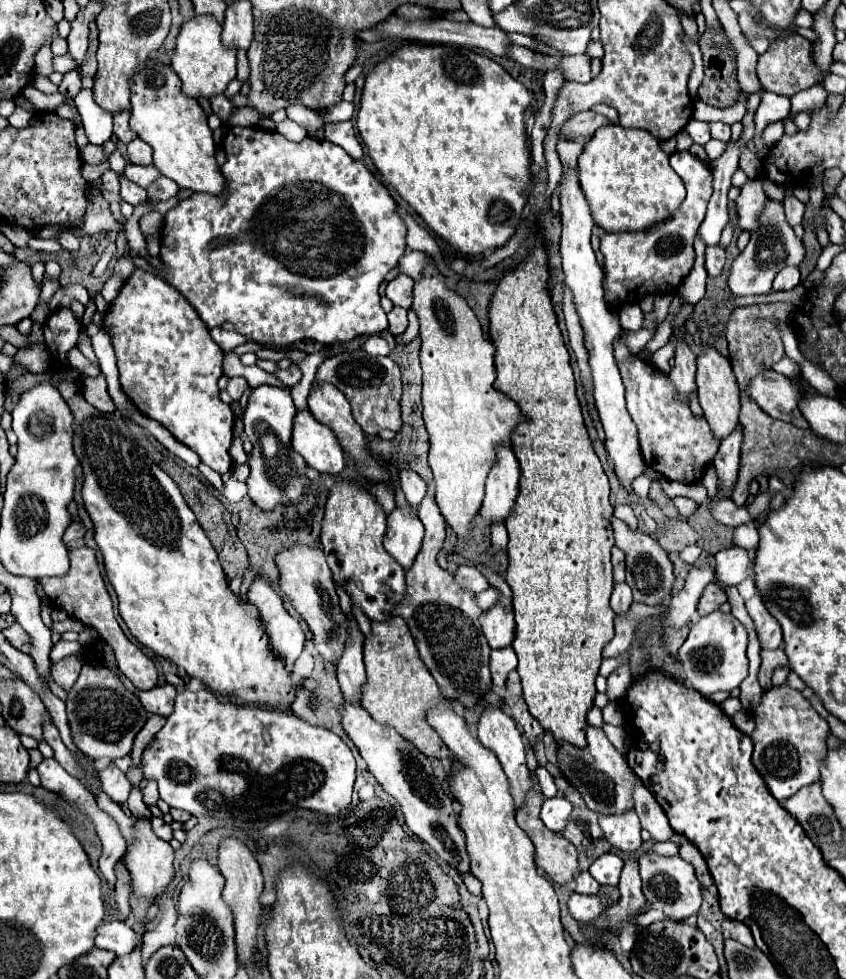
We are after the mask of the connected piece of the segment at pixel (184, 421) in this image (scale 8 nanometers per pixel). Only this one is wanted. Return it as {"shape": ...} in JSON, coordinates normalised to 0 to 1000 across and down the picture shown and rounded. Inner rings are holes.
{"shape":[[[160,274],[157,280],[148,286],[141,302],[129,313],[122,333],[134,347],[143,394],[152,409],[171,425],[193,433],[212,451],[233,462],[238,472],[245,474],[249,480],[259,484],[271,482],[275,476],[271,456],[275,449],[278,425],[271,413],[261,411],[257,396],[257,388],[264,382],[264,358],[252,349],[242,329],[238,329],[228,313],[223,313],[223,308],[214,304],[214,298],[209,298],[202,290],[186,284],[183,280]]]}

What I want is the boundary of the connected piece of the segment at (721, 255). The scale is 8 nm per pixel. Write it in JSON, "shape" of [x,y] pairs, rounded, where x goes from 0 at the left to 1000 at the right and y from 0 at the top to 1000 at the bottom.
{"shape":[[[836,251],[833,253],[833,276],[836,276],[836,280],[840,284],[850,282],[855,276],[855,270],[857,270],[857,255],[852,251]]]}

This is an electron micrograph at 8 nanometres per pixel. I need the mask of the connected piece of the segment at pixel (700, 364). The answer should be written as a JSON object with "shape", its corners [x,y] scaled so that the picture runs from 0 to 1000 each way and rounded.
{"shape":[[[831,355],[824,364],[824,394],[826,394],[826,413],[831,417],[833,429],[838,431],[845,447],[857,449],[874,433],[874,394],[864,376],[862,366],[850,362],[845,355]]]}

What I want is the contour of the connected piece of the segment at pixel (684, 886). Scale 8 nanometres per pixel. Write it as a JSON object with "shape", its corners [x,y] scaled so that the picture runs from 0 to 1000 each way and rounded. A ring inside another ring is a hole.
{"shape":[[[762,870],[755,874],[755,889],[760,897],[760,913],[770,921],[770,927],[781,930],[788,938],[807,942],[814,936],[824,934],[829,925],[829,905],[824,905],[822,889],[814,880],[805,878],[803,874],[777,874],[770,870]]]}

